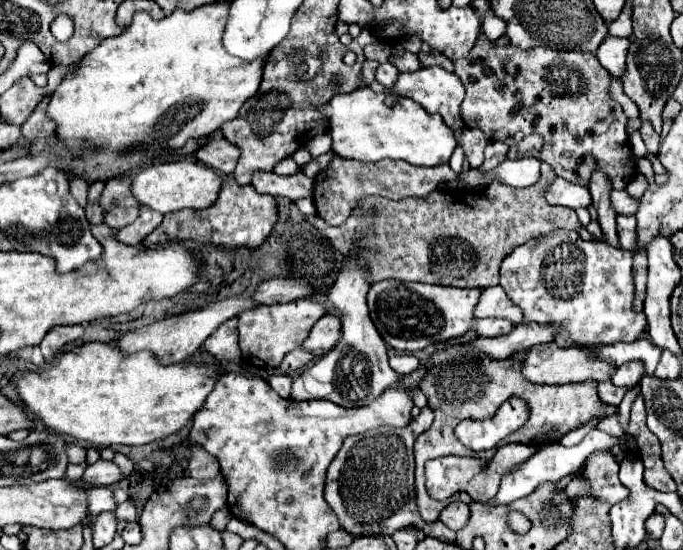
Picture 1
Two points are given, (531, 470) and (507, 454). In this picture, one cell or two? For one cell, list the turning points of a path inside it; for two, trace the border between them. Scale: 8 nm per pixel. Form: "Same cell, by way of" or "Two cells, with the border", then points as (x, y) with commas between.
Two cells, with the border (486, 503), (498, 494), (502, 479), (530, 459), (536, 453), (538, 447)

